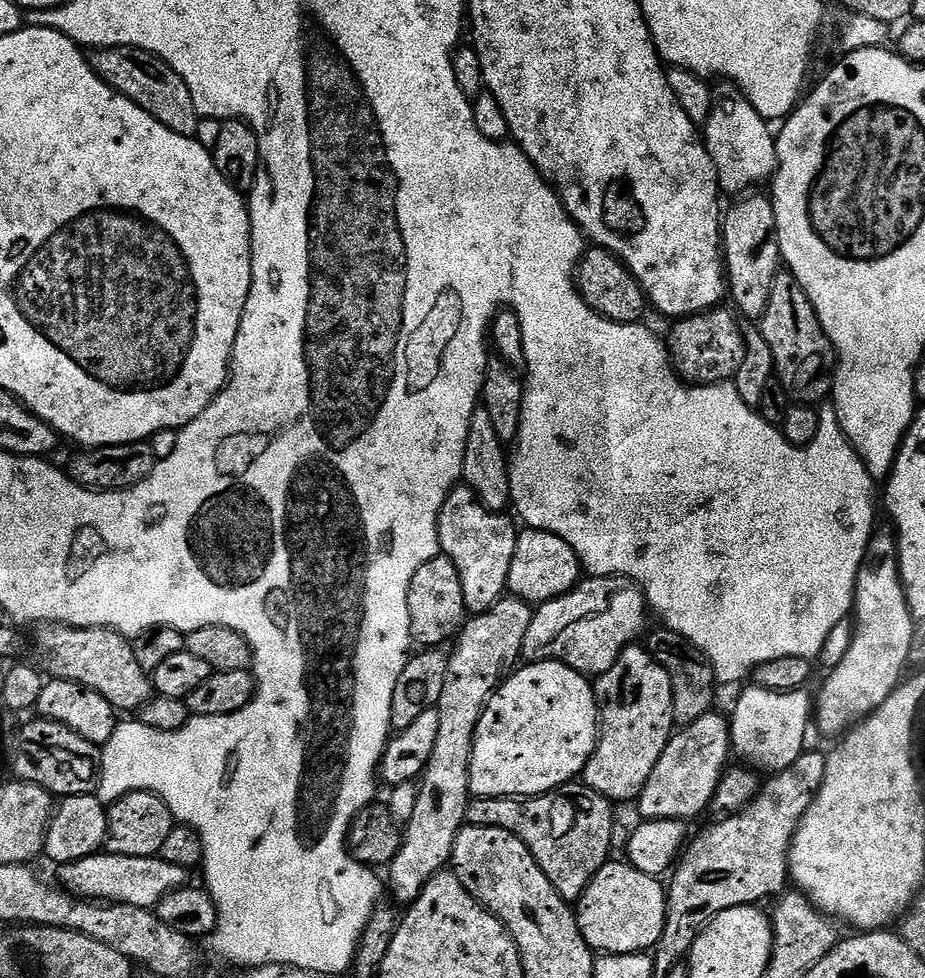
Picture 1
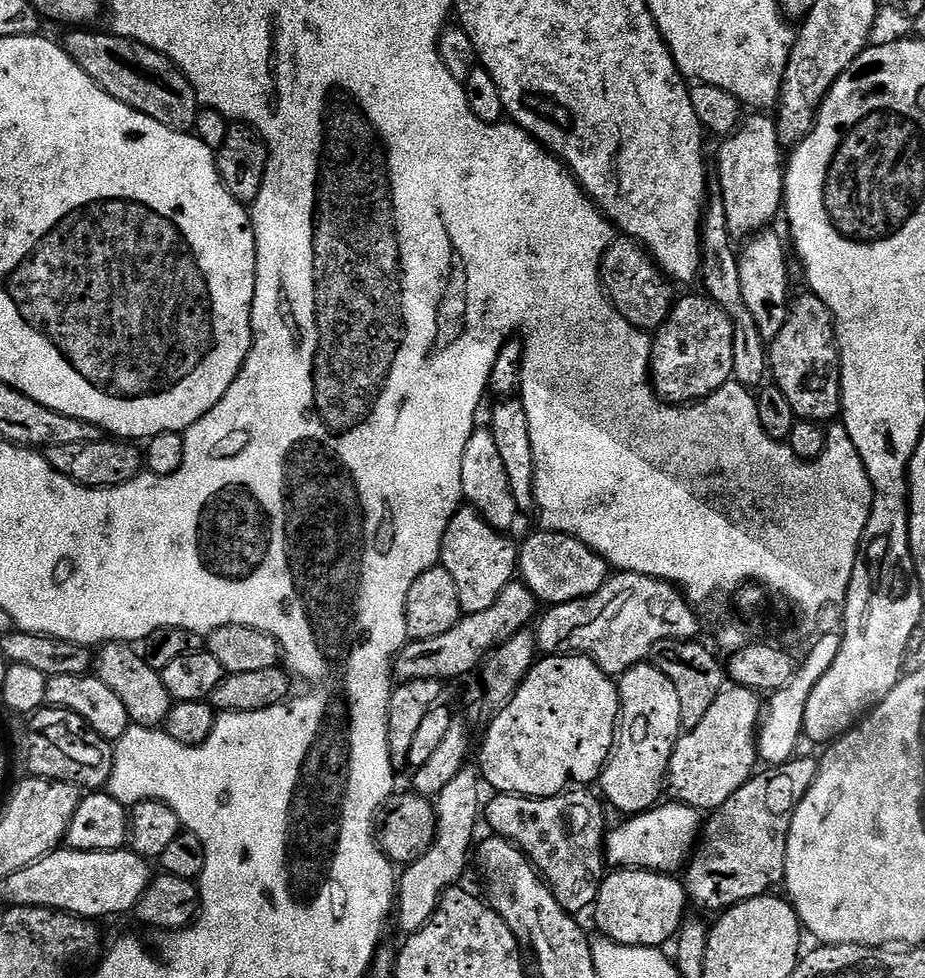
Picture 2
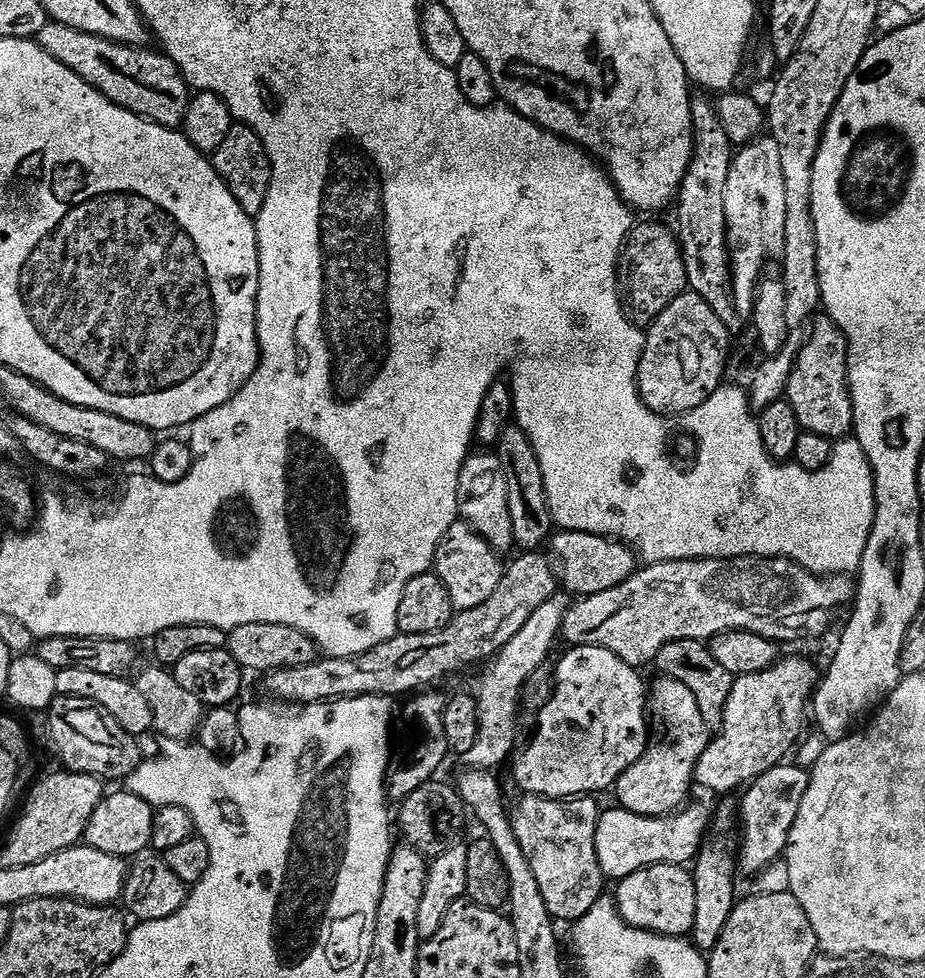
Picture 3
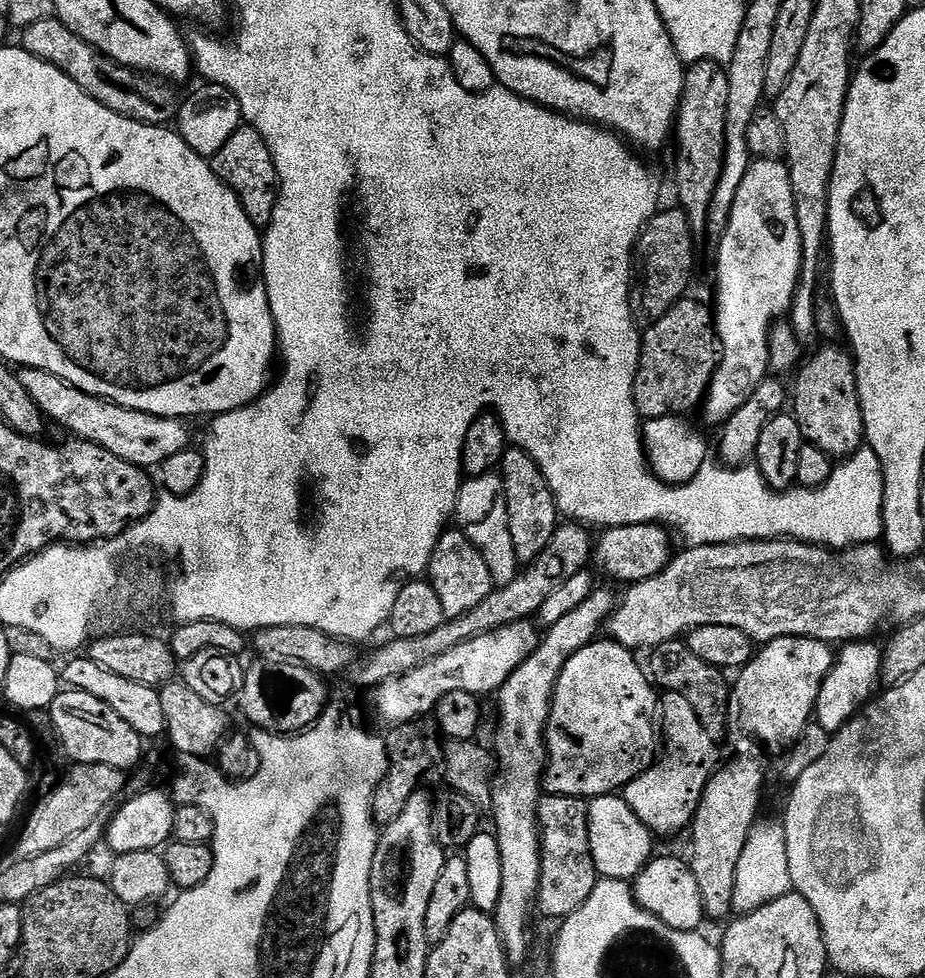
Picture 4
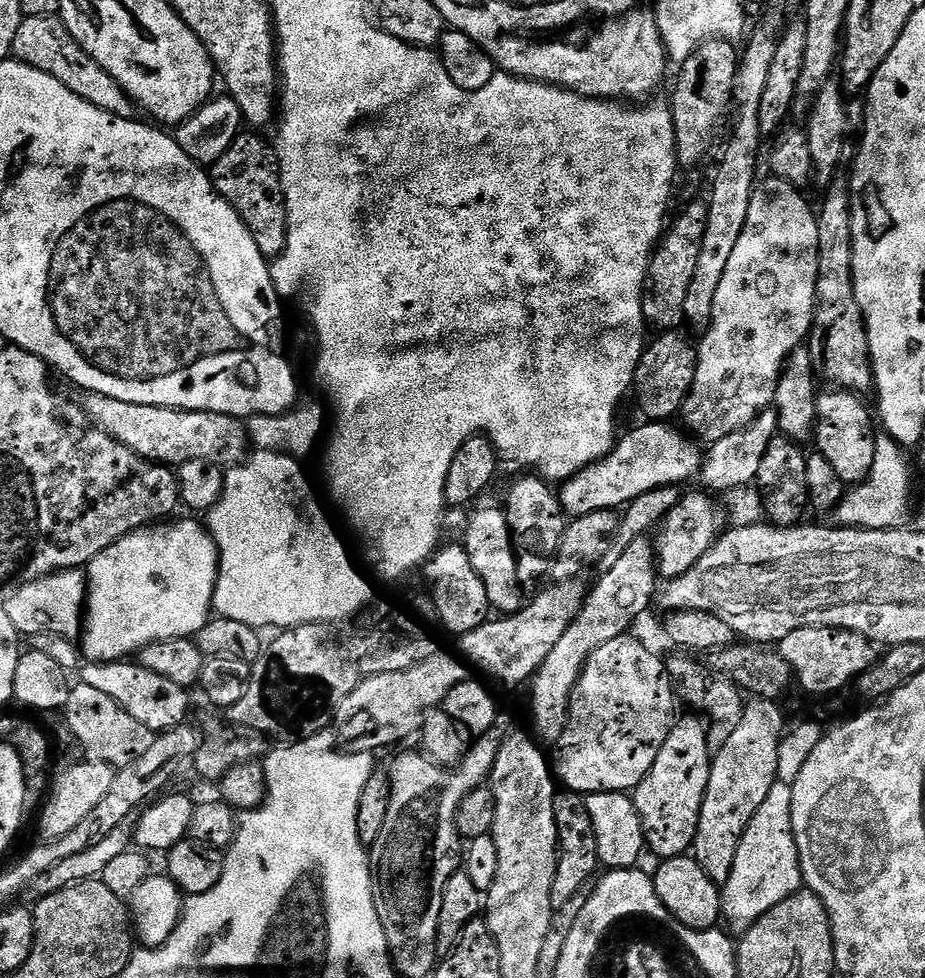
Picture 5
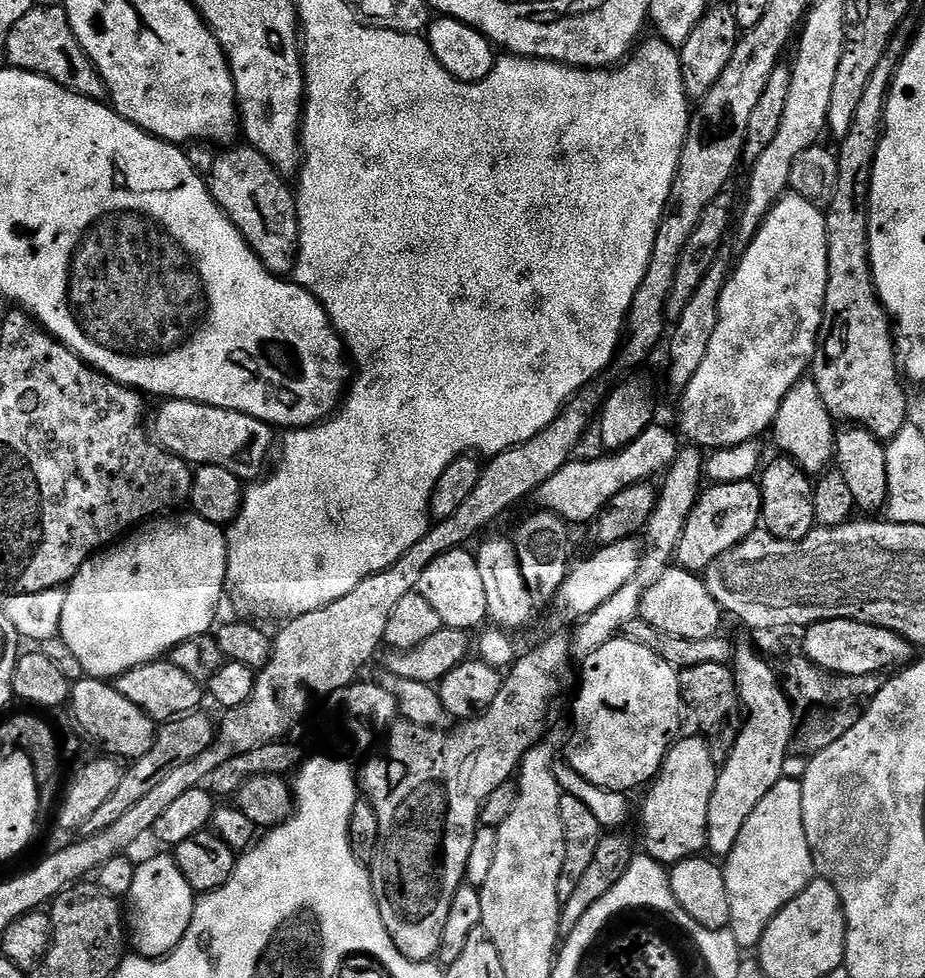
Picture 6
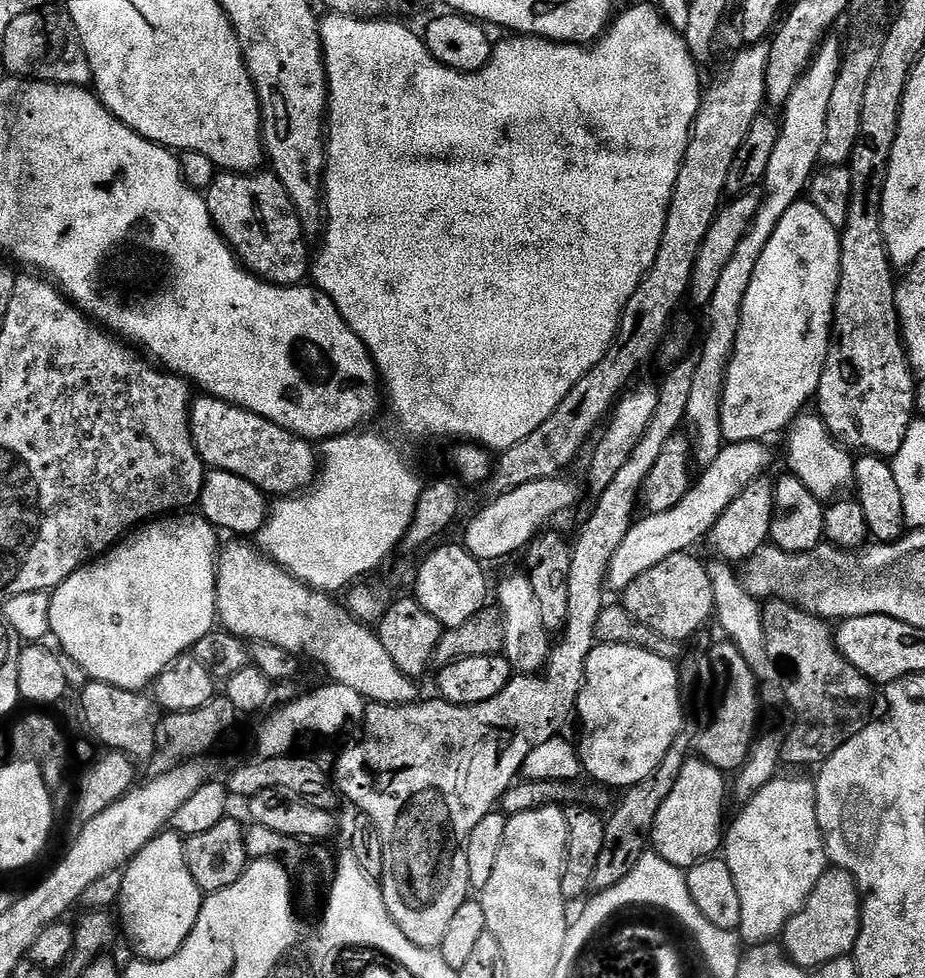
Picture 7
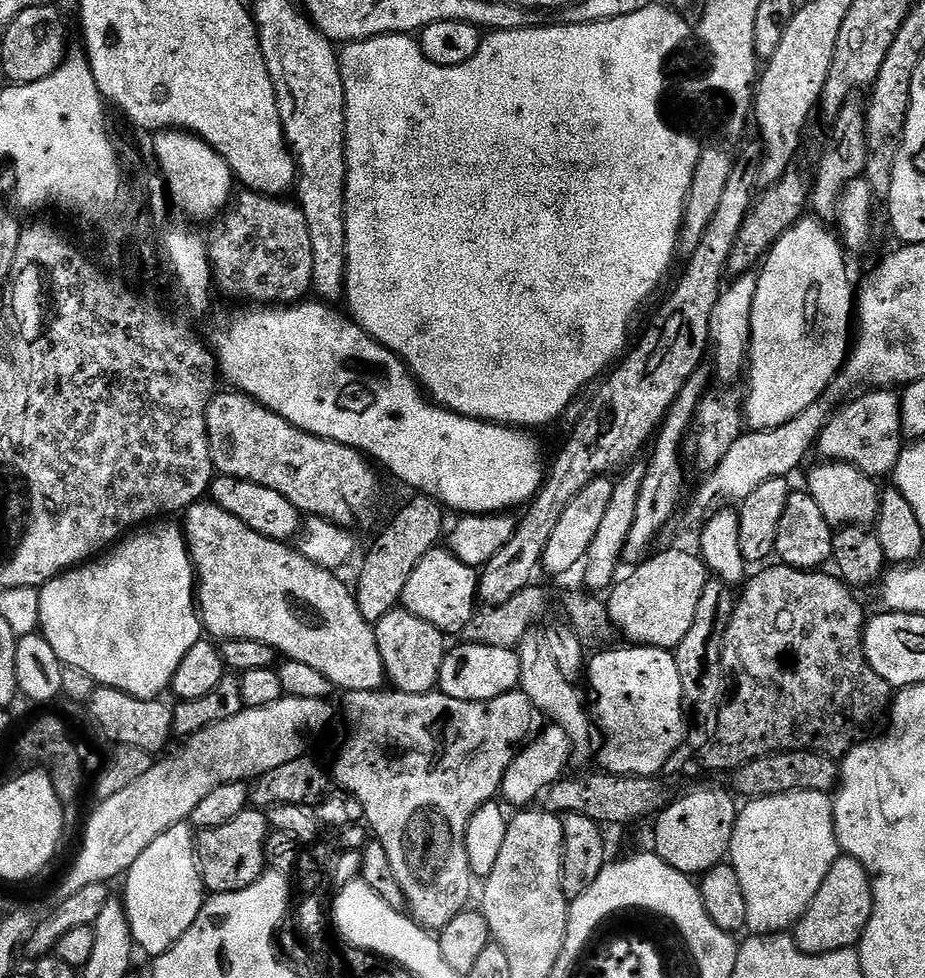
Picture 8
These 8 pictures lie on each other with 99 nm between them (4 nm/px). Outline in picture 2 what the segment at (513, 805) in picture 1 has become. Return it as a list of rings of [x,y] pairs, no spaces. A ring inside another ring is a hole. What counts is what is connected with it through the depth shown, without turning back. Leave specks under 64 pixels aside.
[[[565,790],[559,796],[509,796],[496,794],[482,808],[482,820],[492,827],[497,836],[503,836],[516,845],[536,871],[544,877],[548,889],[554,894],[558,906],[573,914],[581,914],[593,907],[600,893],[600,881],[606,875],[604,808],[599,795],[591,796],[588,790]]]

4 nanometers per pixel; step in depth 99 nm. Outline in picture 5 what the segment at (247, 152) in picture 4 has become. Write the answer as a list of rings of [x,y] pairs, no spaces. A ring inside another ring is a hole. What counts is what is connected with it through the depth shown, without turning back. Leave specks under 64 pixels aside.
[[[252,130],[241,131],[234,142],[230,142],[226,154],[210,165],[210,179],[216,187],[216,193],[226,198],[226,202],[230,202],[233,210],[240,215],[258,250],[262,250],[265,258],[275,258],[282,254],[286,246],[288,211],[276,149],[260,136],[263,135]]]

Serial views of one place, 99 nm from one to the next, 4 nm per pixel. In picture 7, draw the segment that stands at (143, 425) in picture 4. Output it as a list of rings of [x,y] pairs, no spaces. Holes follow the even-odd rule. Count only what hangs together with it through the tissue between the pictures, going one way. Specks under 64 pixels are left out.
[[[200,394],[193,399],[190,419],[192,441],[209,469],[238,474],[238,478],[246,478],[246,482],[276,498],[299,494],[317,479],[317,449],[315,452],[309,441],[258,414],[227,404],[225,400]]]

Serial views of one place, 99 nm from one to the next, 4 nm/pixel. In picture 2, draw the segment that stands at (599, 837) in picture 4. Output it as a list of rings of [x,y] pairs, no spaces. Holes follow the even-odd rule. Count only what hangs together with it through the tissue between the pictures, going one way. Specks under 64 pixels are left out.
[[[672,800],[633,815],[605,835],[605,861],[622,870],[675,873],[691,857],[702,830],[701,813],[688,804]]]

